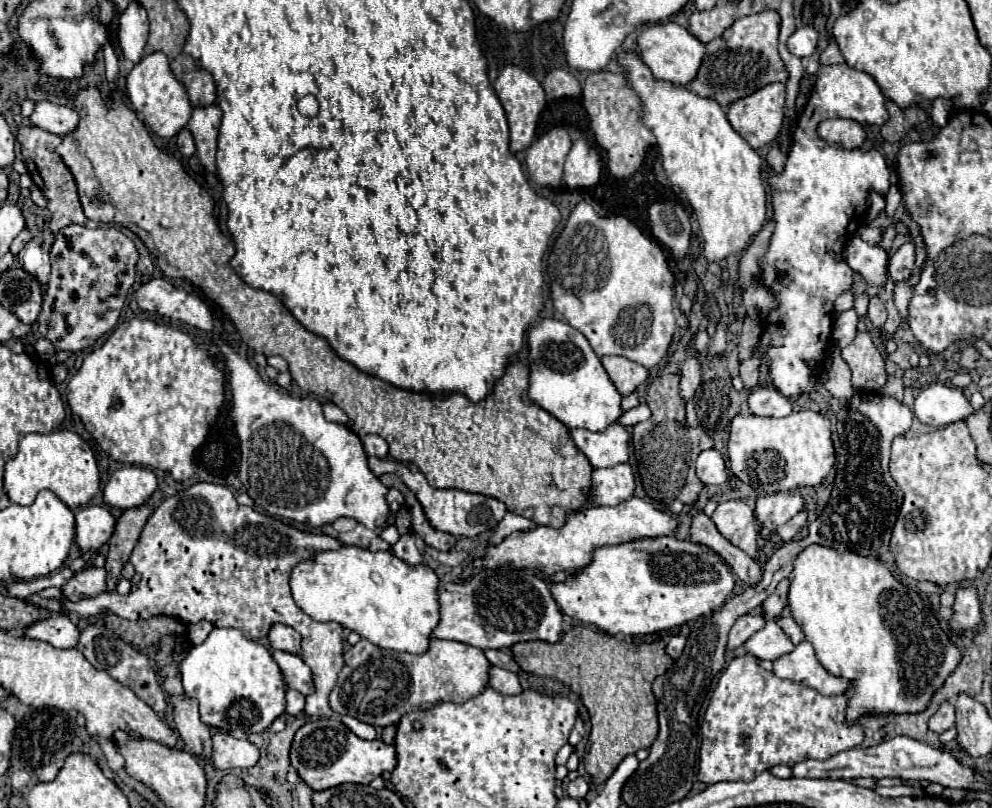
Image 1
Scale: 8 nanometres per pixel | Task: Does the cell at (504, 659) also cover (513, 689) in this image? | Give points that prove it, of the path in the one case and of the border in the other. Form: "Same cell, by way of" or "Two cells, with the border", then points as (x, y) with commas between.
Two cells, with the border (492, 666), (508, 669), (513, 673), (521, 675)

